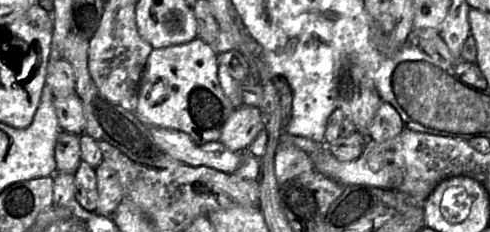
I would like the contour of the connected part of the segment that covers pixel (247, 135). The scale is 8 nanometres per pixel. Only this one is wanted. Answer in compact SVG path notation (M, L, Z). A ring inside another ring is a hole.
M242 104L233 110L224 123L219 142L232 151L246 151L262 129L264 120L261 111Z

